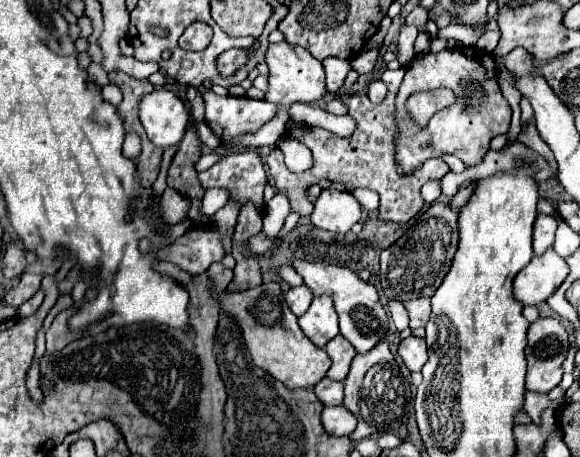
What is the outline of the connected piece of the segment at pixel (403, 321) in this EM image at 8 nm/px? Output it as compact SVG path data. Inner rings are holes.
M389 299L387 303L389 307L389 313L391 313L391 319L397 327L397 331L403 331L405 327L409 327L409 315L407 315L407 309L403 307L401 301L395 301L395 299Z

